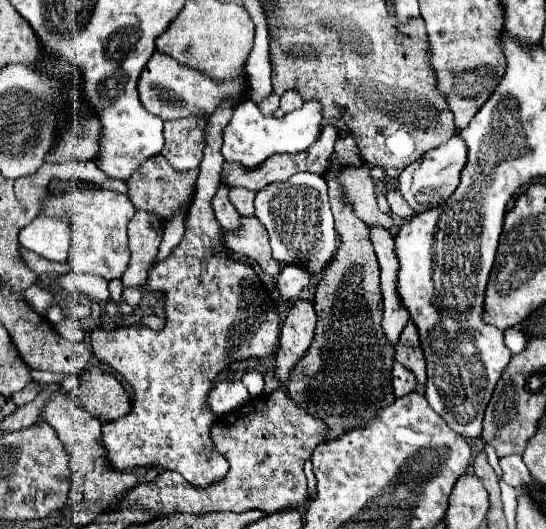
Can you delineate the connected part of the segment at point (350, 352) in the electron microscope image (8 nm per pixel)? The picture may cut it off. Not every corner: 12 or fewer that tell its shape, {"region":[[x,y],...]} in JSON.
{"region":[[327,174],[341,242],[315,290],[313,344],[289,398],[325,442],[395,400],[369,228]]}

